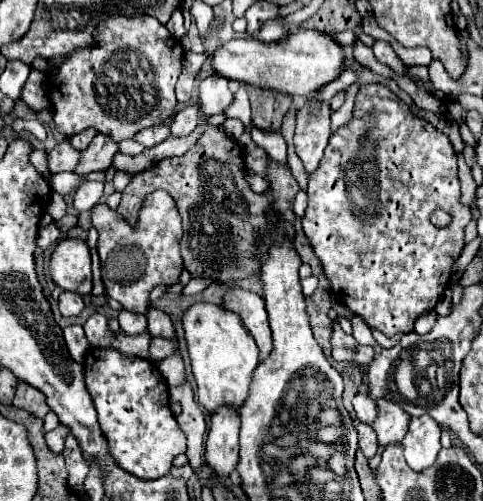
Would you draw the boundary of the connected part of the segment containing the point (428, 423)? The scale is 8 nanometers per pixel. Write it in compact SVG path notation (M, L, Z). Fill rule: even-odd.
M412 417L410 429L402 441L404 459L414 471L424 471L436 461L440 451L440 425L430 417Z

